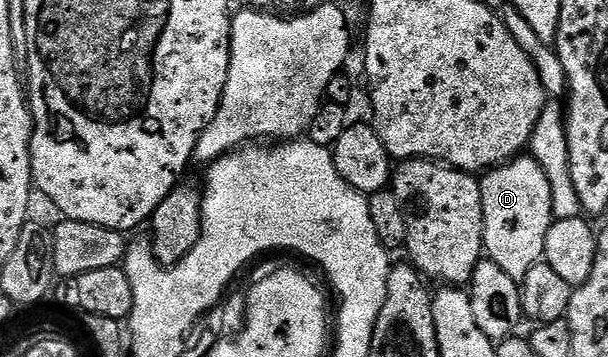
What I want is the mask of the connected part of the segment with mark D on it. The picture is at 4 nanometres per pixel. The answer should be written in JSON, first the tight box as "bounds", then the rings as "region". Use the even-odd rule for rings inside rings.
{"bounds":[481,155,554,282],"region":[[[519,155],[513,161],[507,161],[496,169],[491,169],[481,178],[482,206],[484,207],[484,253],[489,260],[500,267],[512,279],[521,282],[532,267],[539,264],[545,258],[544,243],[554,224],[554,212],[552,211],[552,187],[548,183],[548,175],[529,155]]]}

